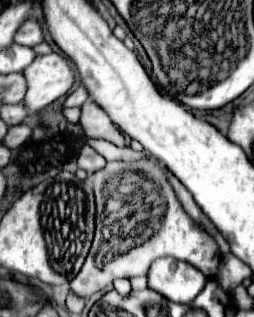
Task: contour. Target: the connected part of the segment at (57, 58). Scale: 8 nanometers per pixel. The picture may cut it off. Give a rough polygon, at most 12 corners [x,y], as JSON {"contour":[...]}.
{"contour":[[62,53],[38,55],[26,67],[24,105],[44,109],[74,87]]}

